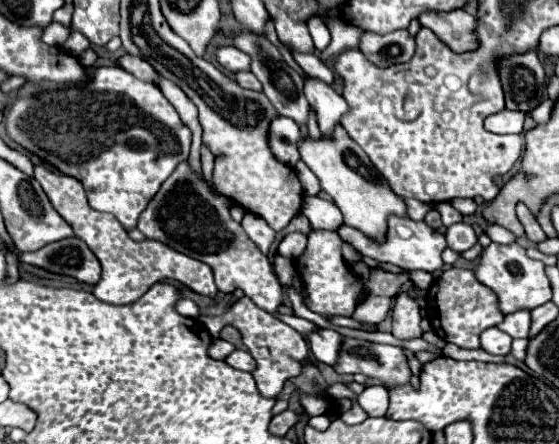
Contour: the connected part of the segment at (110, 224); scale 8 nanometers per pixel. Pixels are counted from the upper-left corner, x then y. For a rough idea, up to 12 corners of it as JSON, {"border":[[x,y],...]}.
{"border":[[35,166],[55,210],[93,250],[93,294],[131,304],[155,282],[215,296],[213,272],[157,240],[131,240],[79,180]]}

